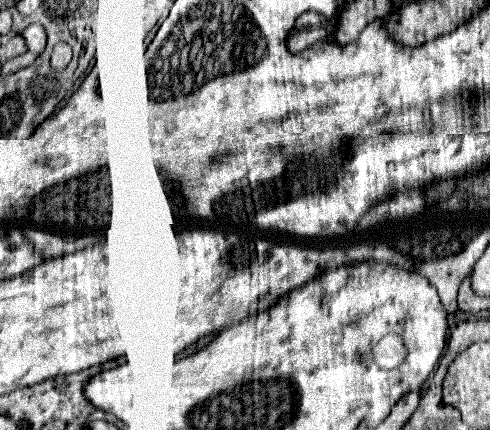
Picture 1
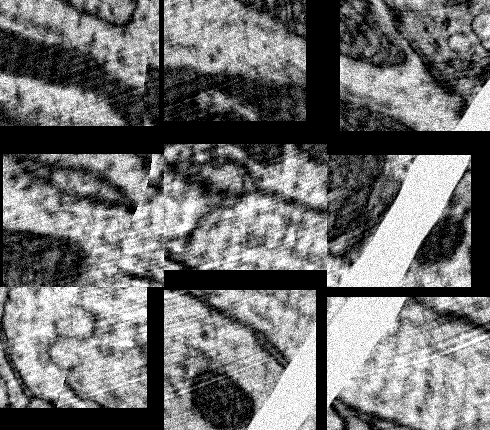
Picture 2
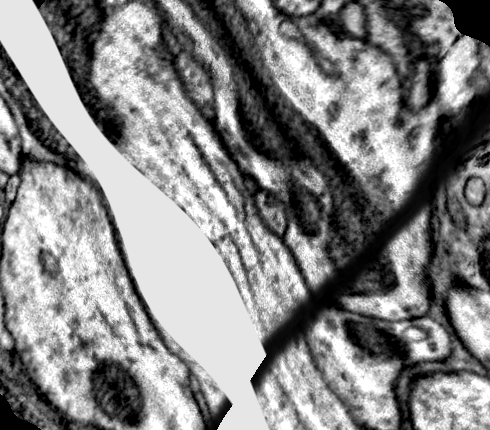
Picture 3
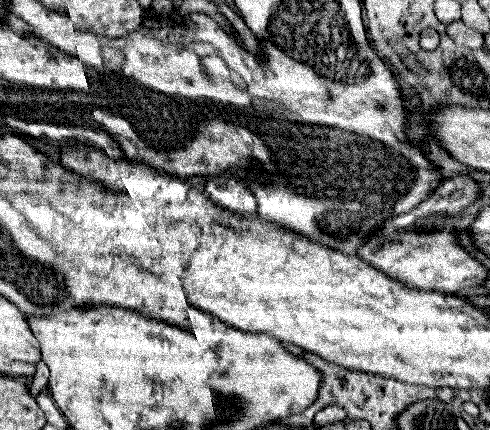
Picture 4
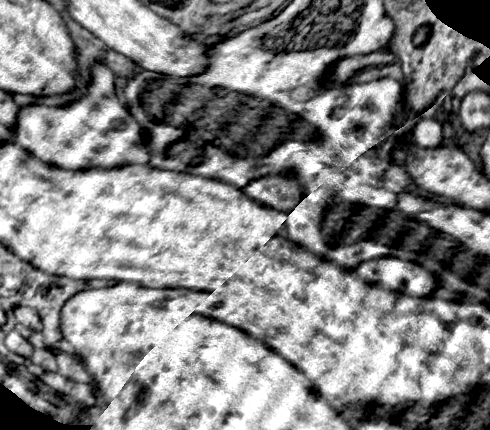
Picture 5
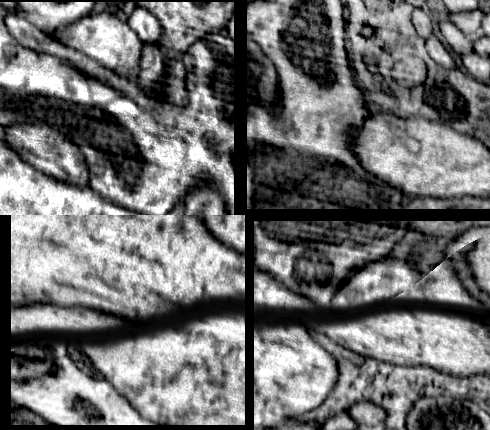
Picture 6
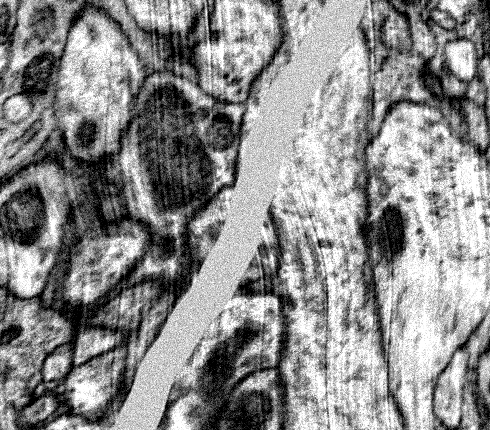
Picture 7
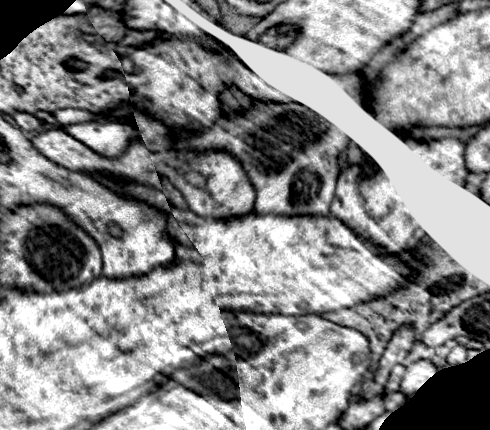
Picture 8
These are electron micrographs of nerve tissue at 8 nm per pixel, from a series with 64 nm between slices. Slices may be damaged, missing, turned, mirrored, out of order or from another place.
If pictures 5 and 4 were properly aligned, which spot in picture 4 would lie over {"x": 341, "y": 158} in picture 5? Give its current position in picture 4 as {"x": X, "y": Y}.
{"x": 207, "y": 108}

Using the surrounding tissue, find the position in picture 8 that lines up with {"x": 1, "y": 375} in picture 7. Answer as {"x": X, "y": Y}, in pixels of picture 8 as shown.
{"x": 47, "y": 75}

